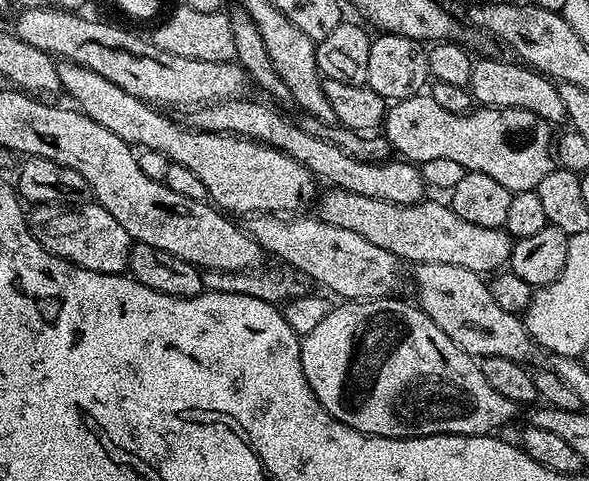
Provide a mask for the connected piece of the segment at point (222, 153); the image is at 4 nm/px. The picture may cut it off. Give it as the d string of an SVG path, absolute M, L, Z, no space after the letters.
M56 62L56 71L60 77L60 90L73 98L75 109L90 116L102 128L110 128L114 136L133 148L157 150L168 157L169 162L182 164L190 168L202 184L206 184L208 198L221 211L229 215L244 214L282 214L291 215L300 212L303 206L313 205L317 197L317 179L298 160L286 152L237 134L211 134L179 126L167 118L155 105L130 96L118 84L110 84L106 76L82 68L82 64Z

